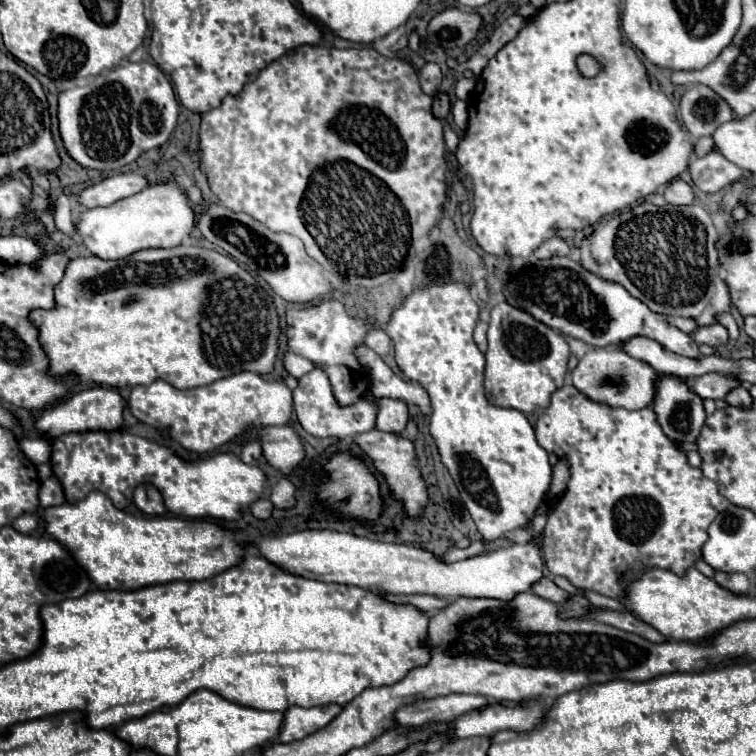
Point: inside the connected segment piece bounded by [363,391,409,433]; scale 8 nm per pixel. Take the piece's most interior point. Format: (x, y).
(393, 415)

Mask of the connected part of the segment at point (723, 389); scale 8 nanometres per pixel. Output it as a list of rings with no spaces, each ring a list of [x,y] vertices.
[[[701,375],[691,389],[701,399],[725,399],[727,391],[739,387],[739,379],[727,379],[727,375]]]

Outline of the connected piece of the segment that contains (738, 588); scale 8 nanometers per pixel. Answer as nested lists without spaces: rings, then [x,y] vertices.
[[[717,571],[715,573],[715,581],[721,587],[725,587],[725,589],[729,589],[733,593],[747,593],[749,591],[749,585],[751,585],[745,573],[731,573],[731,575],[727,575],[723,571]]]

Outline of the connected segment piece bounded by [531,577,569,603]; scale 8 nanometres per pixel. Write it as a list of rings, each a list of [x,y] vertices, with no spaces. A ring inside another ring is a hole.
[[[543,577],[539,583],[535,583],[531,591],[533,591],[535,595],[543,597],[543,599],[553,601],[553,603],[563,603],[563,601],[569,597],[569,593],[563,591],[563,589],[559,589],[549,577]]]

